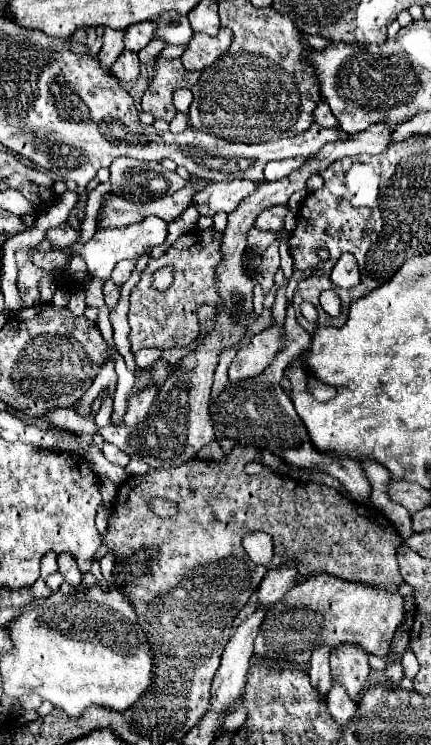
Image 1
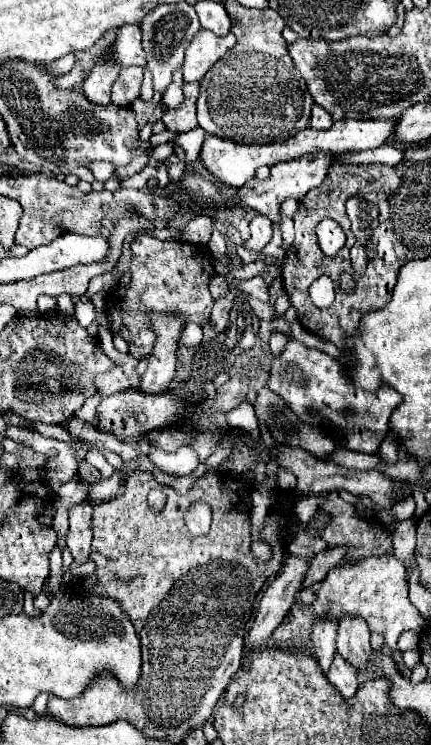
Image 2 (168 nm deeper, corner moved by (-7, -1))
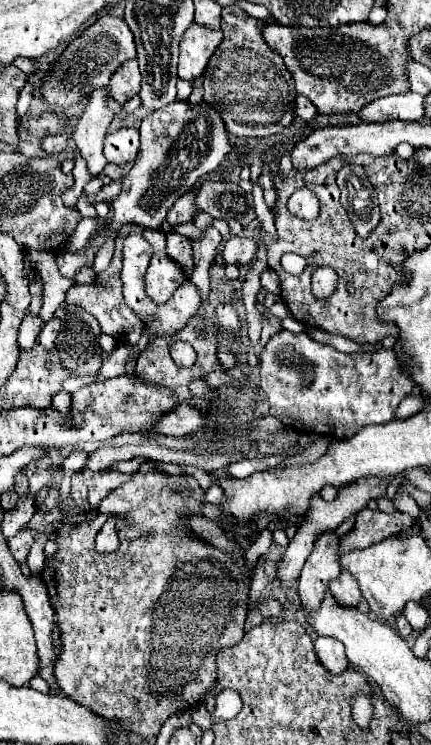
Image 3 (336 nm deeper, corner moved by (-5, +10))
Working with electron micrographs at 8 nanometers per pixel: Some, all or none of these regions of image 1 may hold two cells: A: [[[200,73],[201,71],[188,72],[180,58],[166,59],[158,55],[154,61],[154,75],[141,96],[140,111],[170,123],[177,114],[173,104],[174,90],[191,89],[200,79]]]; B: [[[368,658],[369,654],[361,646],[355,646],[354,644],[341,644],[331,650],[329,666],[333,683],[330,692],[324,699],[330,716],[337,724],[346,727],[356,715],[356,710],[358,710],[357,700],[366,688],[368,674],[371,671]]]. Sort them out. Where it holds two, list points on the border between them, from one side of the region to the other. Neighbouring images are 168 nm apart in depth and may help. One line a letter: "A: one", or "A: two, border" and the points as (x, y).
A: one
B: two, border (333, 682), (338, 683), (356, 700)

